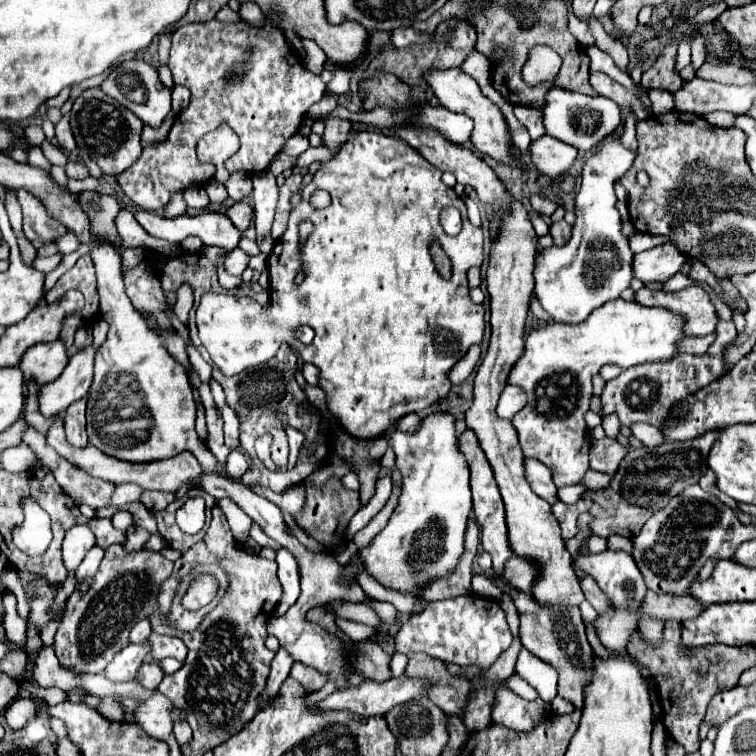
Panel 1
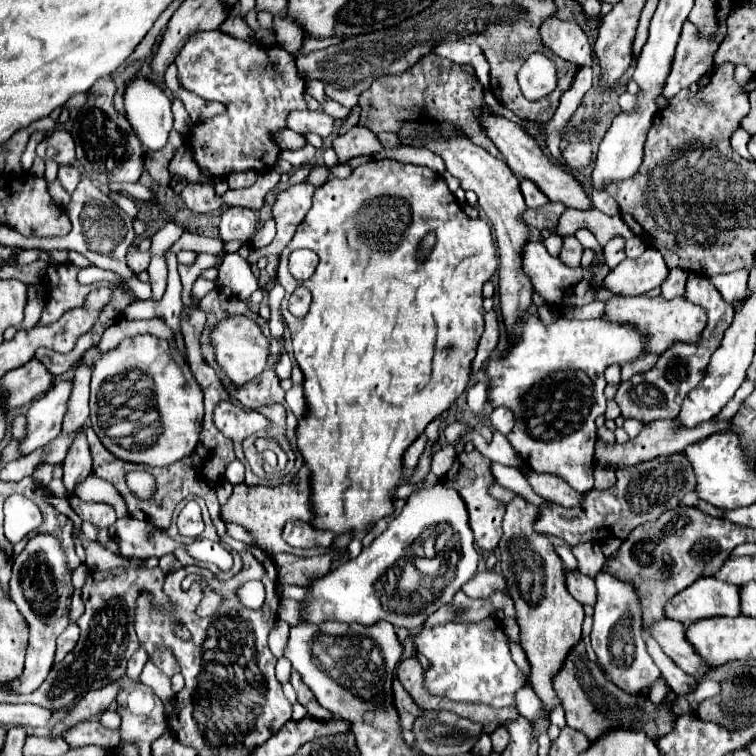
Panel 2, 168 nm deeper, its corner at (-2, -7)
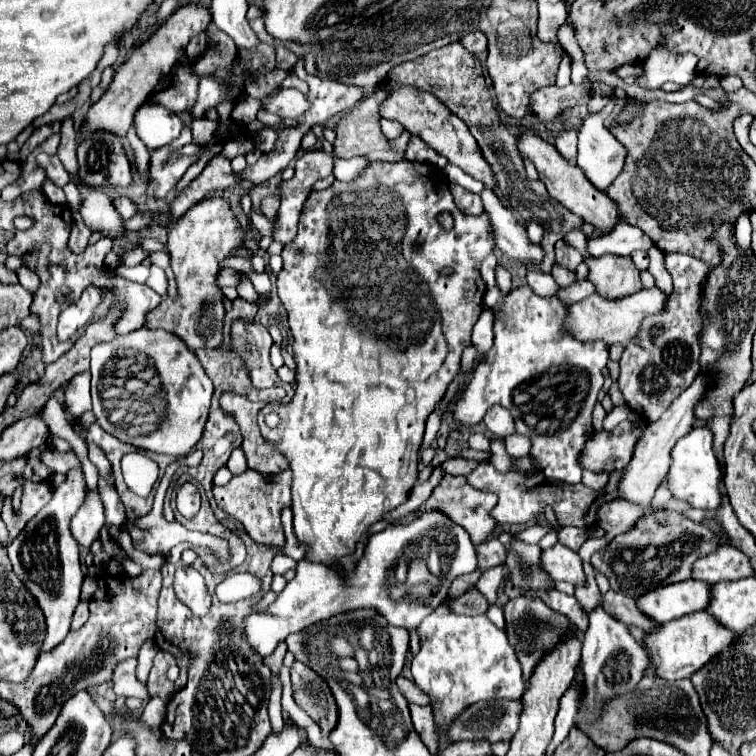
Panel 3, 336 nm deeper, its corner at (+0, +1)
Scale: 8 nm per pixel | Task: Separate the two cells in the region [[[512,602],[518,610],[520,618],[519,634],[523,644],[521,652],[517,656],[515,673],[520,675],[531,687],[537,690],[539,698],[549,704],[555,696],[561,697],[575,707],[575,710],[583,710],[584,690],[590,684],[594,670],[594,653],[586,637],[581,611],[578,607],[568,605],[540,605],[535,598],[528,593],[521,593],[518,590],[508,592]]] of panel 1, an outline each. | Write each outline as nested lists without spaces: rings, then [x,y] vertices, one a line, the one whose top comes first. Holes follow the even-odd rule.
[[[510,590],[508,594],[512,597],[512,602],[519,612],[520,628],[518,635],[520,635],[523,648],[528,649],[535,657],[539,657],[540,661],[545,661],[556,669],[556,673],[558,673],[557,696],[572,703],[575,710],[583,710],[584,690],[592,679],[595,655],[586,637],[581,611],[578,607],[562,604],[540,605],[531,594],[521,593],[518,590]]]
[[[521,648],[514,671],[534,687],[539,698],[547,704],[557,696],[556,669],[545,661],[540,661],[539,657],[535,657],[528,649]]]

